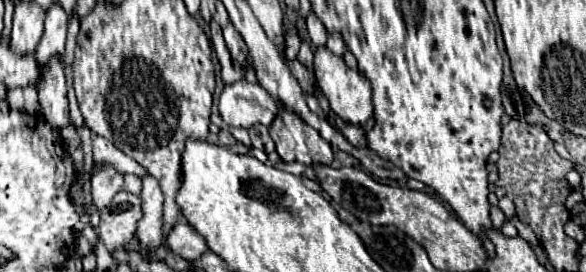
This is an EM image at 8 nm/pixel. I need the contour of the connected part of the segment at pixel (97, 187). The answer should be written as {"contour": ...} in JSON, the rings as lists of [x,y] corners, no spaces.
{"contour":[[[94,166],[94,176],[92,176],[92,198],[100,208],[108,206],[110,200],[116,196],[116,192],[122,188],[124,176],[118,174],[112,166]]]}

